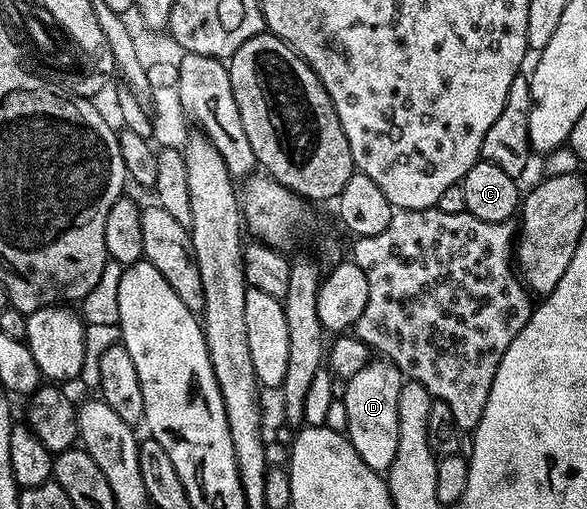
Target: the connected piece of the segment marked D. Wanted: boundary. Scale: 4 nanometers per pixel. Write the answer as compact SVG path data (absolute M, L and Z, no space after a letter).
M385 358L371 359L350 380L345 381L344 399L348 410L346 432L350 445L373 472L385 473L396 458L398 441L398 399L404 383L402 372Z

